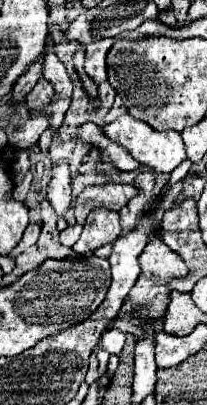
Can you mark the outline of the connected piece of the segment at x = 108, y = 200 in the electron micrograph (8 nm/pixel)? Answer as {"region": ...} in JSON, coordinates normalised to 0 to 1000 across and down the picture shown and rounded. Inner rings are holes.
{"region":[[[507,452],[507,457],[449,457],[420,462],[372,491],[362,491],[362,541],[382,556],[411,551],[411,536],[459,511],[507,511],[575,521],[633,486],[662,481],[662,467],[643,457],[565,457],[565,452]]]}

